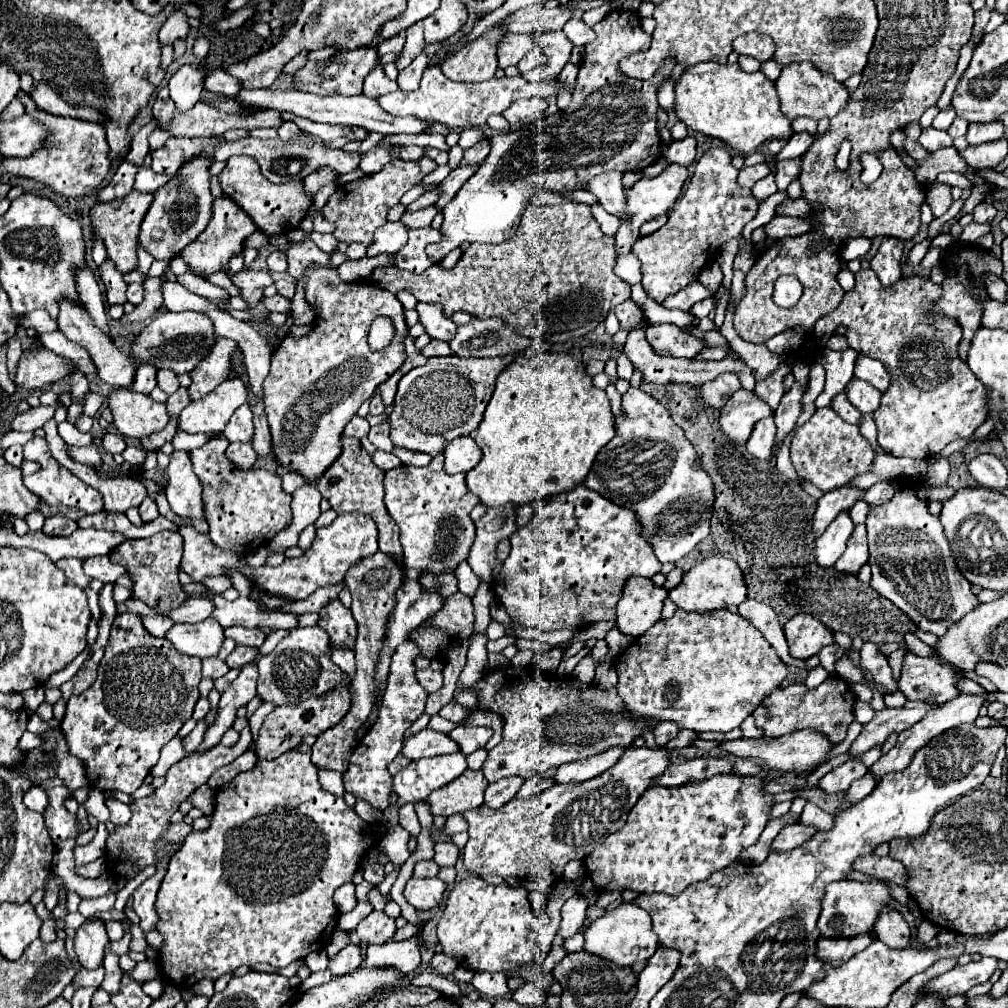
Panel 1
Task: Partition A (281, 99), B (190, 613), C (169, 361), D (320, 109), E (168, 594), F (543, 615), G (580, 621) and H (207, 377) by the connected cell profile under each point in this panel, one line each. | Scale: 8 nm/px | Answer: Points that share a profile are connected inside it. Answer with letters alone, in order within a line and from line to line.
A D
B
C
E
F G
H

